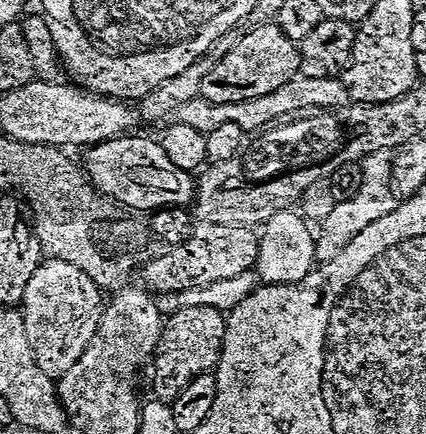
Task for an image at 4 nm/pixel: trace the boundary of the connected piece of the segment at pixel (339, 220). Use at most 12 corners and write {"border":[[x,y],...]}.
{"border":[[391,151],[364,155],[363,184],[318,224],[315,257],[341,257],[397,210]]}

